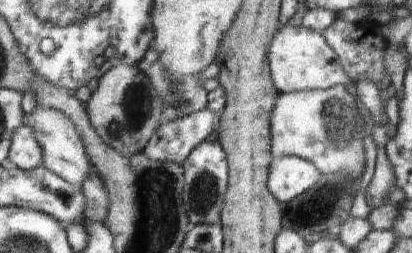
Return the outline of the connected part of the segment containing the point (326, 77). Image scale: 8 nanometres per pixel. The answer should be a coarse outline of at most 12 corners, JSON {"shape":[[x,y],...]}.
{"shape":[[286,24],[269,48],[282,94],[355,83],[323,35]]}

